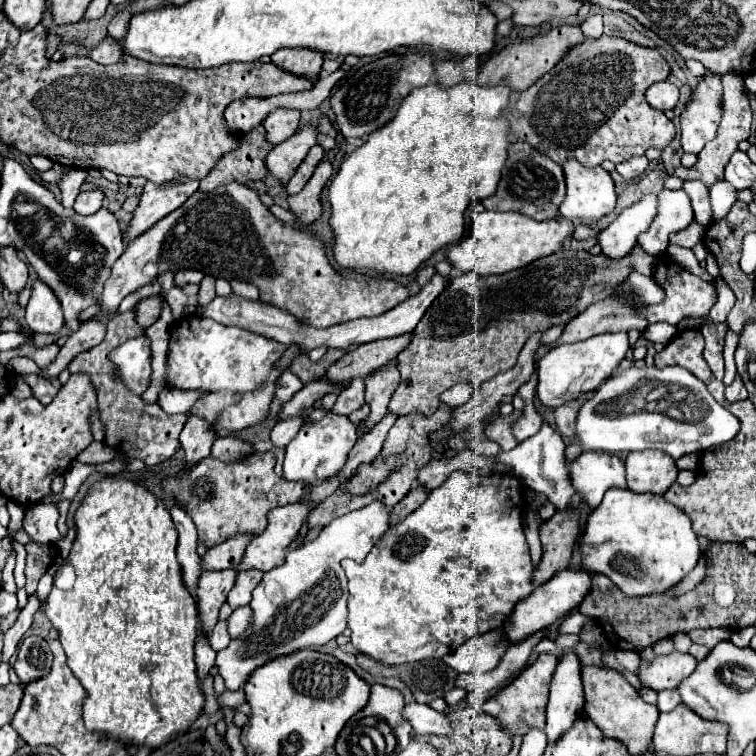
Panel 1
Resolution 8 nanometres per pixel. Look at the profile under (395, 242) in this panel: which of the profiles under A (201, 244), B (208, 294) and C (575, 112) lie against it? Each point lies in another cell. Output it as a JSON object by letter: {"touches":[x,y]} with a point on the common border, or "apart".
{"A":{"touches":[364,273]},"B":"apart","C":{"touches":[505,117]}}

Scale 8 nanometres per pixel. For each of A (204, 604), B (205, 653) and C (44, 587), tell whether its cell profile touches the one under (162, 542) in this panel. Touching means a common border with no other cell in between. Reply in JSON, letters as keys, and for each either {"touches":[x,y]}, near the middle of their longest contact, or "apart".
{"A":{"touches":[196,612]},"B":{"touches":[194,658]},"C":{"touches":[50,590]}}

